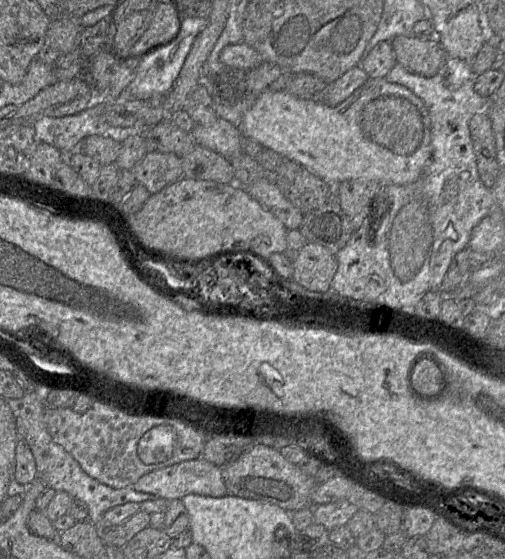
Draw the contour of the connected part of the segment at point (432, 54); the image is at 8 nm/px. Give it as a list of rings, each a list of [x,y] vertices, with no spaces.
[[[396,36],[391,41],[396,62],[408,72],[432,77],[441,72],[448,56],[436,37],[421,40],[415,36]]]

